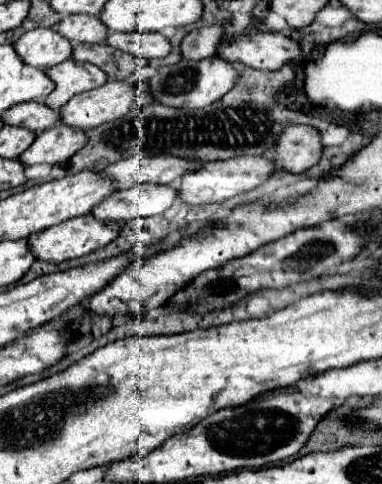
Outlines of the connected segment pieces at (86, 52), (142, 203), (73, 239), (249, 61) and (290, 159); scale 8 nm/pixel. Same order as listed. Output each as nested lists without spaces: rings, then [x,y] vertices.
[[[74,45],[72,57],[98,65],[102,71],[108,73],[110,79],[126,79],[138,67],[148,65],[146,59],[122,53],[118,49],[110,49],[110,45]]]
[[[134,185],[124,191],[114,191],[92,209],[92,215],[100,221],[132,221],[136,217],[162,215],[172,207],[176,197],[176,189],[168,185]]]
[[[86,213],[82,217],[68,219],[60,225],[48,227],[46,231],[30,235],[30,249],[34,251],[36,259],[58,263],[58,261],[76,259],[76,257],[92,253],[94,249],[106,247],[110,241],[114,241],[114,237],[118,237],[118,233],[120,233],[120,223],[118,225],[98,225],[98,221],[94,221],[94,217],[90,217],[90,213]]]
[[[258,31],[252,35],[238,37],[220,45],[218,55],[226,61],[244,63],[260,71],[276,71],[282,65],[290,63],[302,53],[302,47],[292,37],[272,31]]]
[[[290,125],[274,147],[274,163],[290,173],[304,173],[322,157],[324,145],[318,129],[310,125]]]

